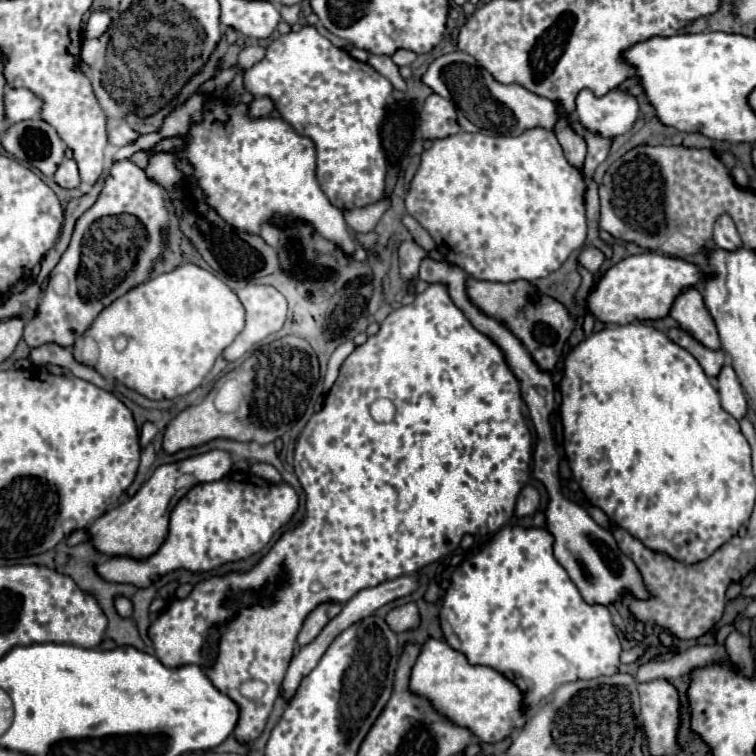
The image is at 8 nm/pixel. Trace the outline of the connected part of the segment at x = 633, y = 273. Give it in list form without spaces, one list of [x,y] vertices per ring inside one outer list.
[[[636,254],[612,264],[602,278],[594,284],[584,300],[584,310],[604,324],[630,324],[640,320],[656,320],[668,316],[672,302],[678,292],[696,286],[706,276],[704,270],[696,268],[678,258],[662,254]]]

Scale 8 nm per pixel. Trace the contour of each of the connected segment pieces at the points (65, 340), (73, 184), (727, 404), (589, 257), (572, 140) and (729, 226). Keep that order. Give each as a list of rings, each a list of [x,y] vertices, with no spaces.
[[[130,158],[112,162],[104,178],[102,198],[78,218],[70,248],[50,274],[38,314],[24,326],[26,344],[30,348],[46,342],[72,346],[102,308],[150,278],[150,270],[162,252],[166,226],[168,210],[162,188],[148,180],[146,170],[138,168]]]
[[[64,160],[56,174],[54,174],[54,180],[58,186],[62,188],[78,188],[80,186],[80,176],[78,176],[78,166],[74,160]]]
[[[724,366],[720,370],[720,374],[718,374],[718,392],[720,392],[722,408],[728,414],[732,414],[736,420],[744,418],[744,414],[748,410],[748,402],[746,402],[746,396],[742,392],[742,386],[740,386],[732,366]]]
[[[586,248],[578,256],[578,264],[584,266],[586,270],[590,270],[590,272],[598,272],[602,262],[604,262],[604,254],[598,248]]]
[[[560,120],[556,124],[556,138],[558,138],[558,142],[564,148],[566,160],[574,168],[578,168],[582,172],[584,170],[584,158],[586,158],[586,142],[584,142],[584,138],[570,130],[568,120]]]
[[[722,214],[722,216],[716,218],[712,238],[714,238],[716,246],[720,246],[724,250],[736,250],[736,248],[742,246],[738,230],[736,230],[736,226],[734,226],[734,222],[728,214]]]

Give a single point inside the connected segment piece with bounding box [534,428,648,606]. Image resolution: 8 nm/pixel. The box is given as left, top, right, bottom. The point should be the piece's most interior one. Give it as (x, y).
(589, 553)

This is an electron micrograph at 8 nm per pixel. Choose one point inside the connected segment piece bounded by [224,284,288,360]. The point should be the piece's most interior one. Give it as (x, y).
(266, 309)

